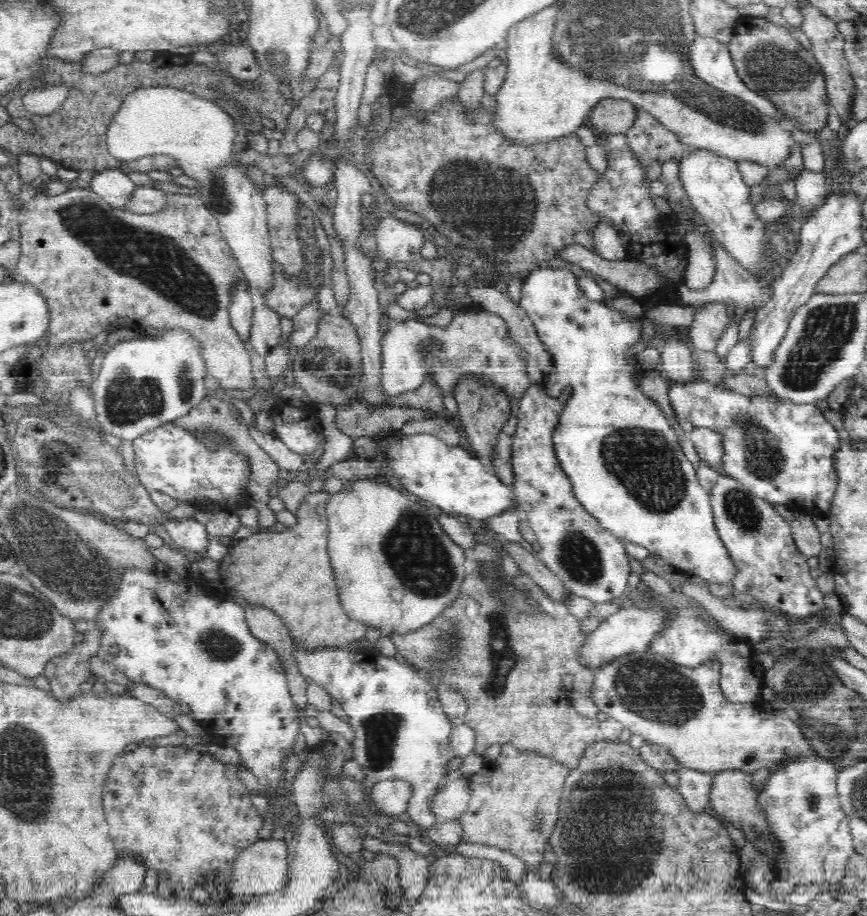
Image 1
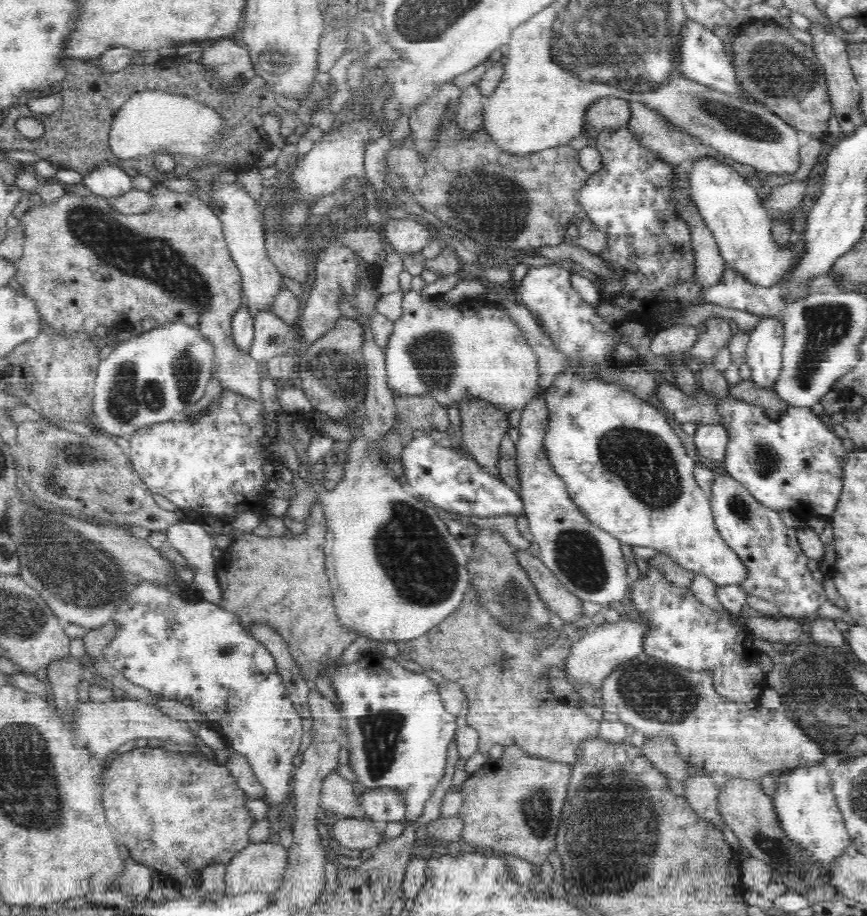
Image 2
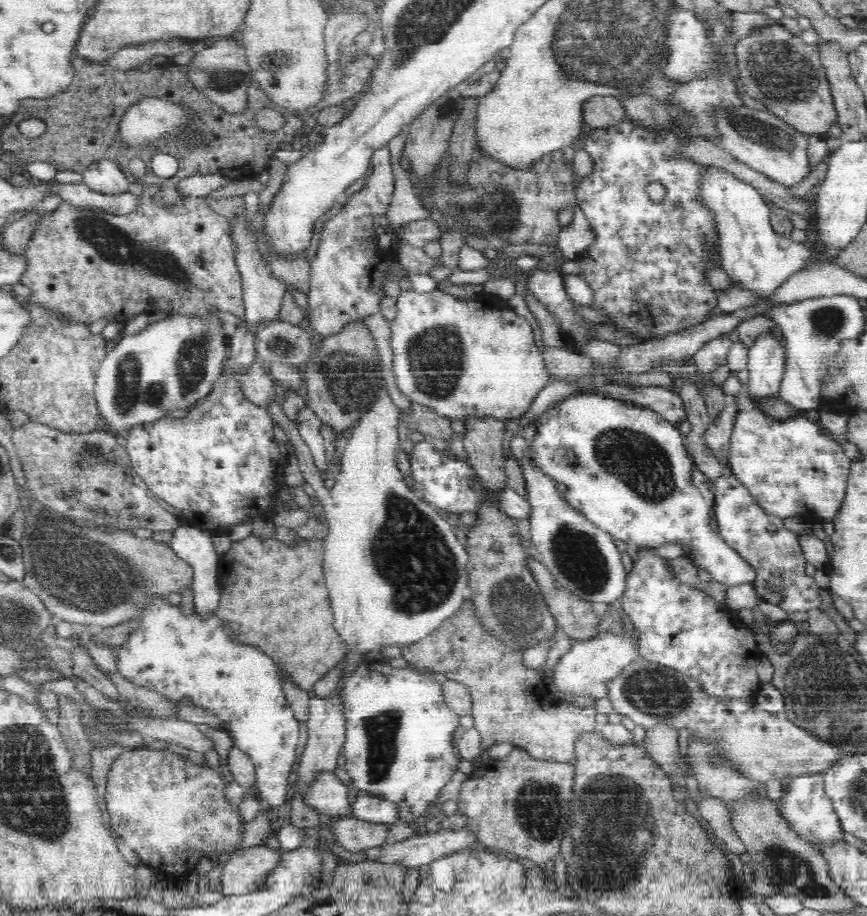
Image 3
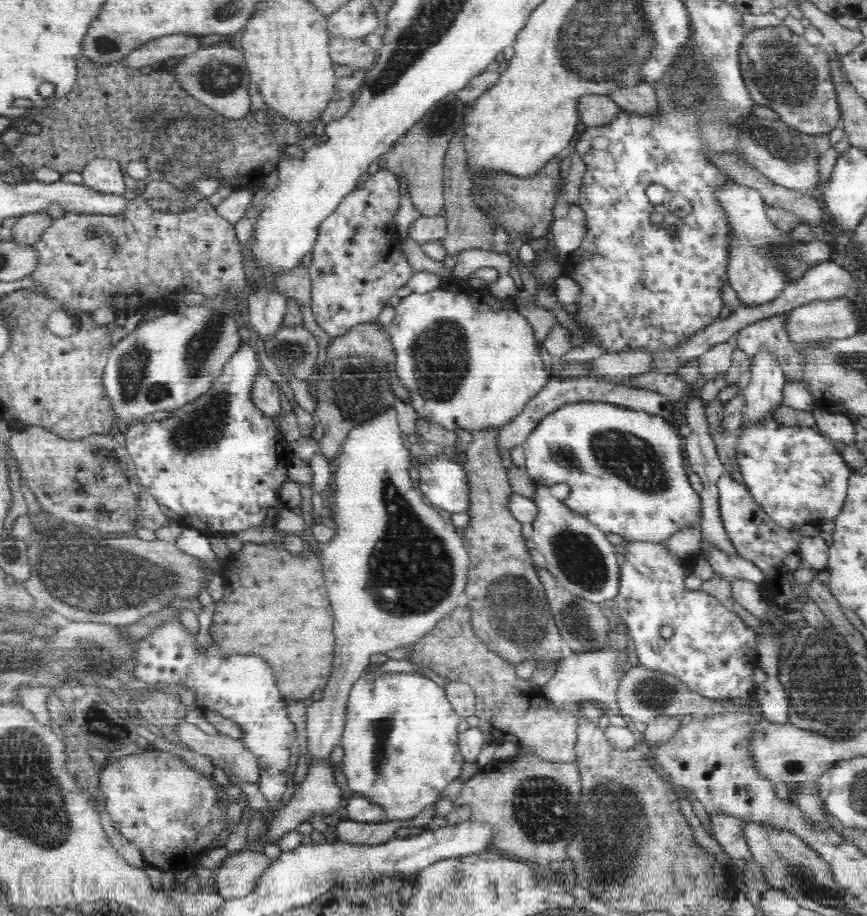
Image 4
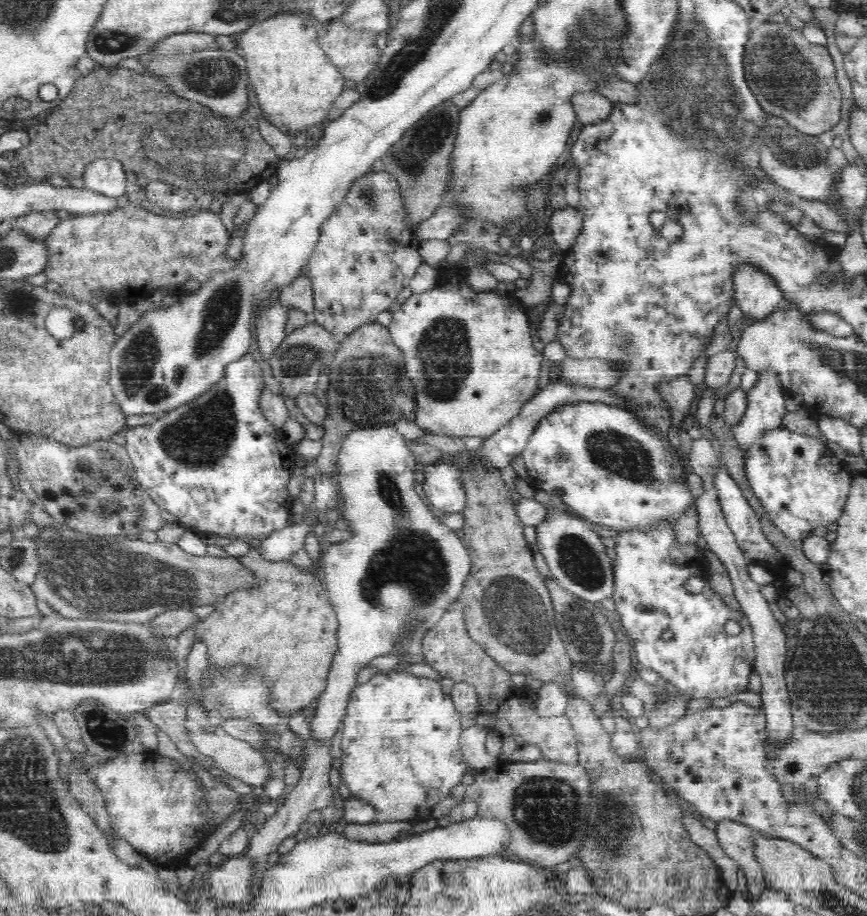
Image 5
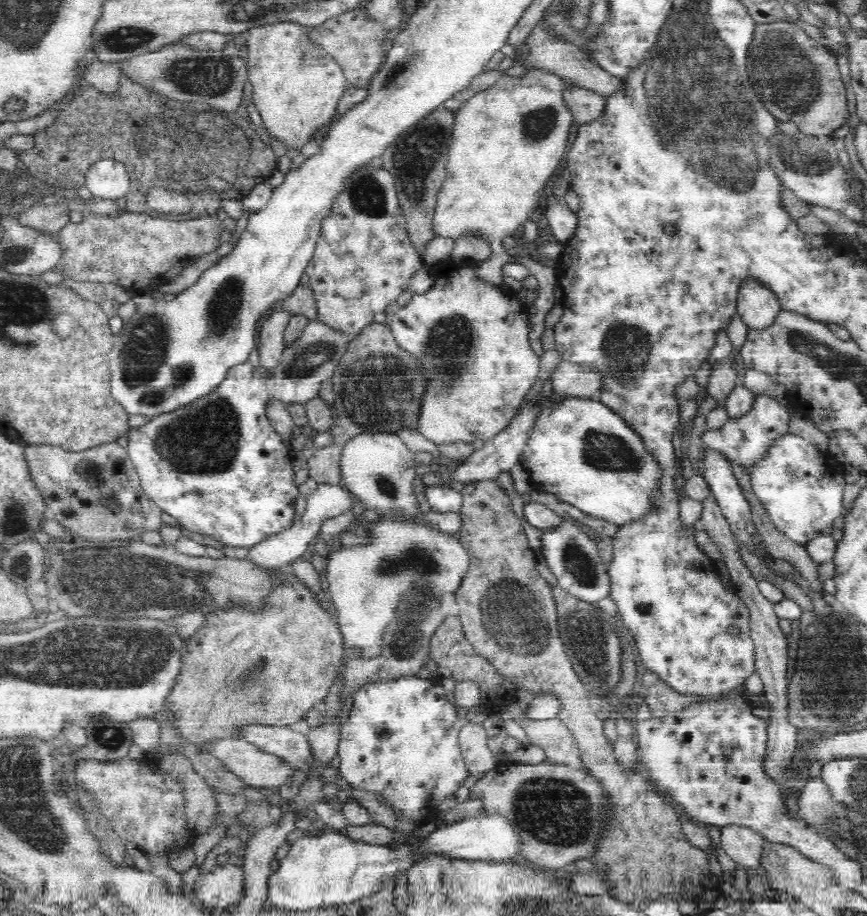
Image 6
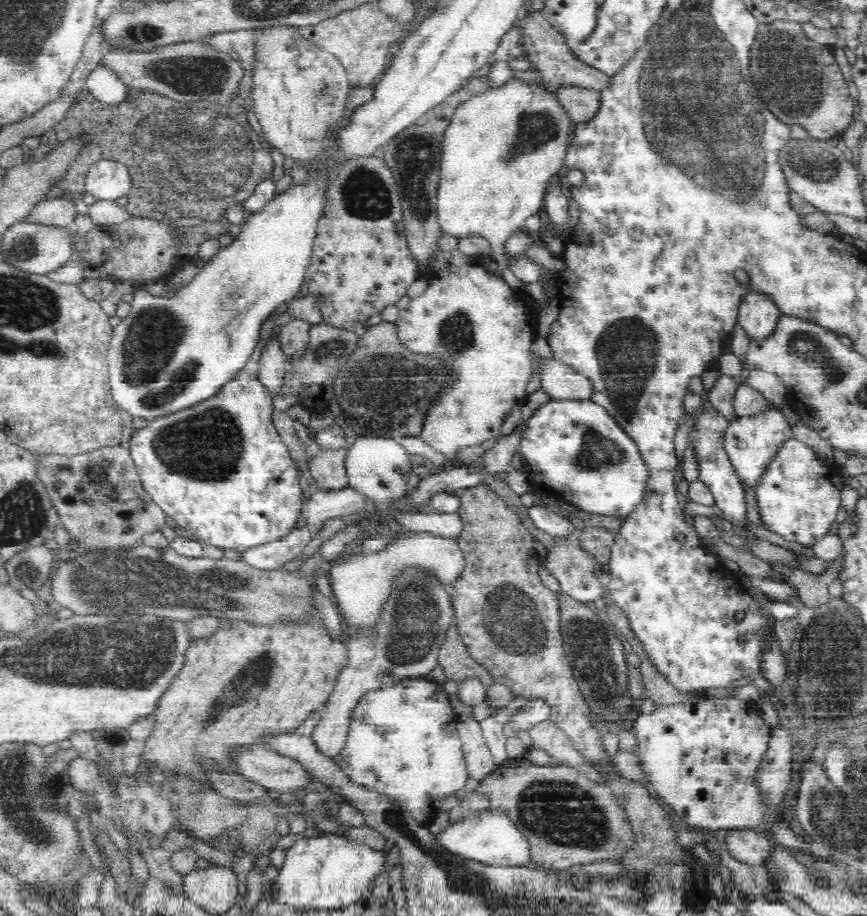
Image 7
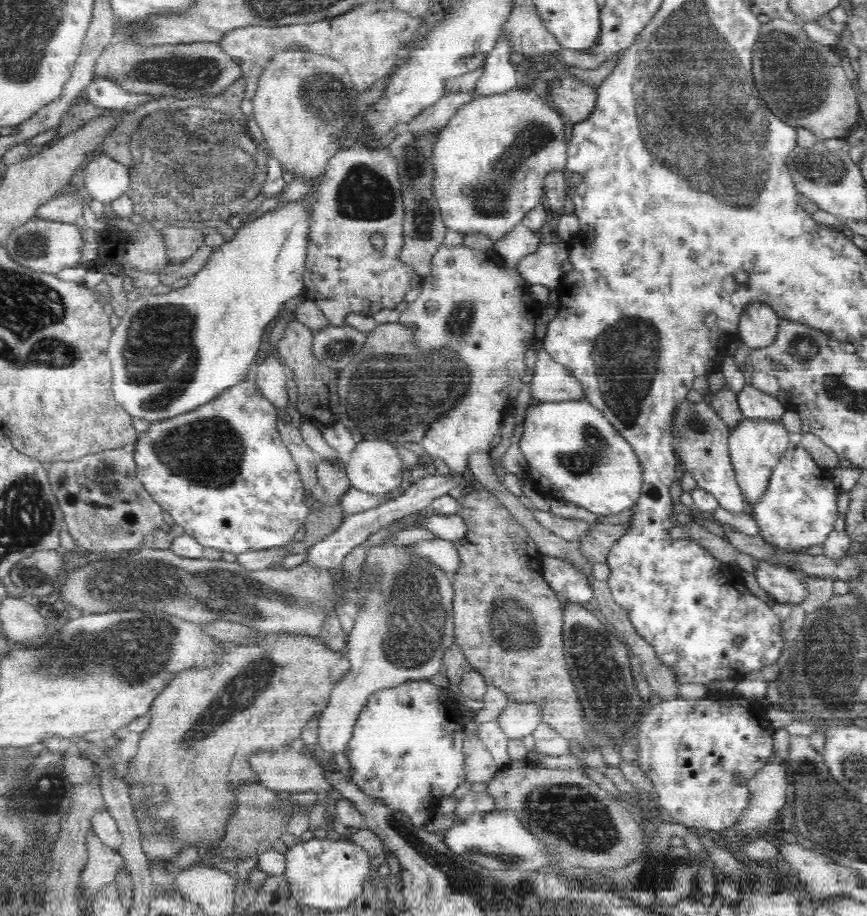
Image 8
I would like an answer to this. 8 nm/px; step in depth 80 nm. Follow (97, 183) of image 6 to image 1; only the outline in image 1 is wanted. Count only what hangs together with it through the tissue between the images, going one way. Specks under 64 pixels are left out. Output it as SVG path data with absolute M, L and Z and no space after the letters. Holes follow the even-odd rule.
M118 168L98 170L90 178L88 186L92 192L102 197L106 202L121 209L135 187L136 185L130 181L124 169Z

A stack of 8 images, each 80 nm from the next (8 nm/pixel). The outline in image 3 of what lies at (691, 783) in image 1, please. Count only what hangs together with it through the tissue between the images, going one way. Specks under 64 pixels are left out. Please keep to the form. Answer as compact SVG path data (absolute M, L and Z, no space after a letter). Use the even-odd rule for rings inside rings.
M701 798L698 808L703 819L710 824L716 839L722 840L730 852L739 856L748 853L746 845L734 829L731 811L722 804L722 801Z

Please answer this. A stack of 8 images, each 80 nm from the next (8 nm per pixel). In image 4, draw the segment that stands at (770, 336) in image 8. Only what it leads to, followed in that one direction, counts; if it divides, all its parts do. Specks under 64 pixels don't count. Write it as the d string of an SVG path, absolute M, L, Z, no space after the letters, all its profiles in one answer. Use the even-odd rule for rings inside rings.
M730 185L719 194L719 201L729 212L729 219L735 232L735 247L728 265L728 278L732 290L736 293L741 306L759 309L761 306L776 302L785 289L782 273L770 265L770 259L764 254L764 242L784 238L782 231L770 223L764 212L764 201L757 190L745 186Z

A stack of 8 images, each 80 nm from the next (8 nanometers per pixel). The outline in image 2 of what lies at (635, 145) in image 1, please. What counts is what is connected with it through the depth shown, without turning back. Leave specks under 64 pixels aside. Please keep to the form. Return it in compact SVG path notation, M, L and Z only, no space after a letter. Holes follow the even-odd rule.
M628 101L628 109L630 109L630 118L627 126L630 130L633 130L635 134L640 134L642 143L646 144L646 147L650 147L652 151L657 152L661 158L672 163L681 163L682 161L701 161L704 159L714 159L726 166L734 169L738 175L744 180L745 178L758 178L760 184L766 184L766 173L760 172L751 166L738 162L725 154L722 154L718 150L714 149L708 143L702 143L700 138L696 138L693 134L682 130L677 124L674 124L672 120L666 118L663 114L656 112L653 108L647 105L647 102Z

